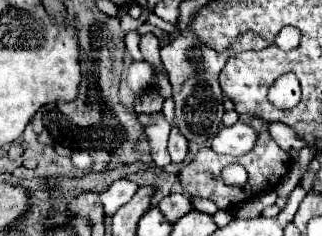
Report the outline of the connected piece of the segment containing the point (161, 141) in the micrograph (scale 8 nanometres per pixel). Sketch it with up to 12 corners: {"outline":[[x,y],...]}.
{"outline":[[153,114],[145,128],[155,168],[163,170],[169,124],[163,114]]}

